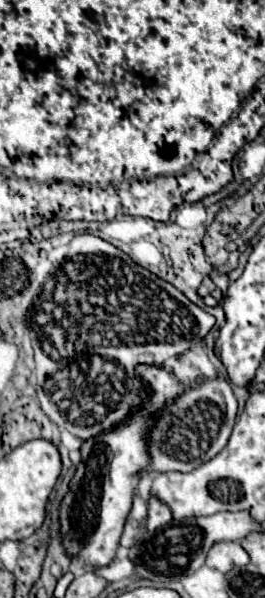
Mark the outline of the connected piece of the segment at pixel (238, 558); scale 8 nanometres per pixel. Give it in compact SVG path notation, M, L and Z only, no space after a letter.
M237 541L215 543L207 555L207 567L217 569L221 573L231 571L233 567L243 567L243 565L247 565L247 561L249 561L249 557Z

